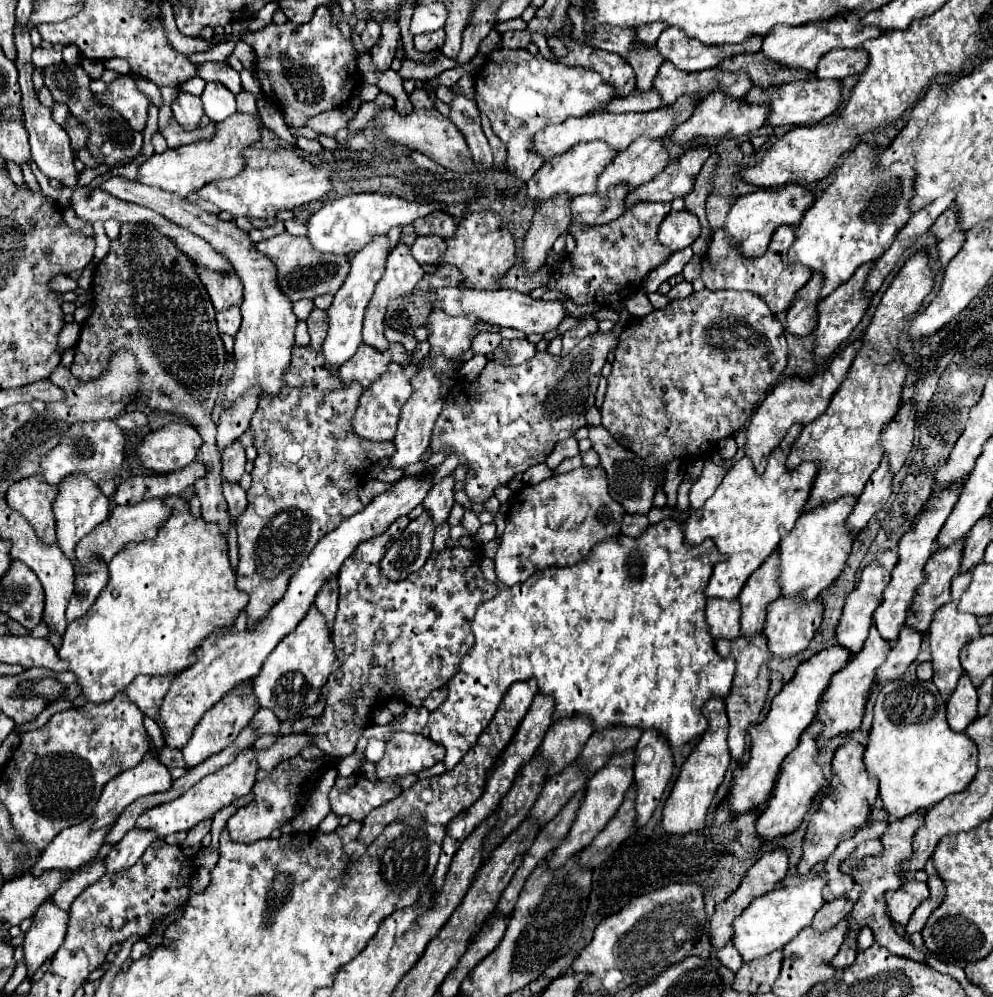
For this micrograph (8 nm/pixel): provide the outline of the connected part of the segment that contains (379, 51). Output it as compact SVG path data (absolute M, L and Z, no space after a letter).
M394 18L384 20L382 24L382 36L378 40L378 44L370 50L372 62L378 68L378 72L386 72L396 56L396 48L398 48L398 36L400 36L400 28L396 24Z

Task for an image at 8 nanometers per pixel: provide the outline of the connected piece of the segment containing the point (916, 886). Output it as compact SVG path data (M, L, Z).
M908 880L904 882L894 894L886 894L886 908L888 914L892 916L892 920L898 926L906 926L912 912L930 896L928 884L926 882L918 882L918 880Z

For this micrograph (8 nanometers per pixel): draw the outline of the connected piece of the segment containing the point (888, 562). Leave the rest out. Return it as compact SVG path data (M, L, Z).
M886 550L886 552L880 552L876 556L876 560L872 560L864 570L862 570L862 576L860 576L860 582L858 586L846 596L846 602L844 602L844 614L840 618L840 624L836 628L836 640L848 648L852 654L860 652L860 646L864 646L864 640L868 638L868 630L872 626L872 614L874 610L882 604L882 592L884 588L888 586L890 582L890 572L892 568L896 566L898 562L898 554L894 550Z

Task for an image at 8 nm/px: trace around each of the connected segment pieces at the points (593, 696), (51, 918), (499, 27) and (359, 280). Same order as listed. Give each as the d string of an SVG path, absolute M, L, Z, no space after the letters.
M668 518L668 520L662 520L658 524L648 526L648 530L640 538L626 538L620 534L618 538L610 538L608 542L600 542L600 546L592 548L592 556L584 558L582 562L578 562L574 566L568 566L568 568L554 568L552 566L552 568L546 568L542 572L532 574L526 584L520 584L514 588L498 588L498 594L492 600L486 600L484 604L478 606L476 618L472 620L472 632L476 636L476 642L464 654L458 672L448 680L448 684L446 684L448 686L448 698L434 712L430 712L430 718L428 718L430 738L434 742L440 742L446 748L446 758L444 758L446 770L452 770L462 760L462 756L476 744L482 730L494 718L494 712L498 710L504 692L514 682L530 680L530 678L536 678L538 692L542 696L554 698L552 724L560 722L562 718L588 716L592 720L594 732L602 732L602 730L612 728L612 726L626 726L626 728L634 726L640 730L656 730L658 734L662 734L668 740L672 750L680 750L684 744L688 744L696 736L702 736L708 728L708 722L702 716L702 704L710 696L712 698L726 698L730 694L730 686L732 686L732 678L734 678L732 658L724 660L718 656L718 652L714 650L712 638L708 638L708 624L704 622L704 606L706 606L704 586L708 584L714 562L720 562L724 558L726 556L720 554L716 550L716 546L712 546L712 542L708 542L708 540L700 546L686 548L684 538L682 538L682 526L678 526L678 522L674 518Z
M52 900L44 902L36 910L34 924L26 932L22 946L24 962L28 968L28 976L26 976L28 980L62 946L66 936L66 924L68 924L68 914L64 914L58 906L54 906Z
M521 17L506 21L506 22L499 22L495 24L494 30L498 33L504 33L506 31L516 31L516 30L524 30L526 29L527 23L523 21Z
M376 238L376 242L372 242L372 246L366 246L364 250L360 250L360 254L356 254L352 258L352 268L348 272L346 282L342 284L342 288L336 292L332 306L328 308L328 318L330 318L330 328L328 328L328 336L324 340L322 346L322 354L324 360L330 368L340 368L344 362L348 362L354 352L358 350L358 346L362 344L362 318L364 318L364 310L374 294L376 282L382 278L384 274L384 266L386 266L386 256L388 256L388 238Z

